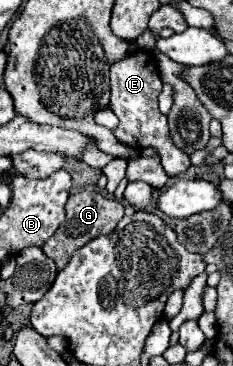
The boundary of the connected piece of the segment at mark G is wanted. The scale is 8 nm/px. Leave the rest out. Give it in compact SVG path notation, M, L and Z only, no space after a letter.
M76 192L68 198L66 204L66 220L64 224L60 224L60 228L54 232L54 236L50 236L44 242L42 252L48 254L48 258L52 258L56 262L58 268L64 268L72 256L74 250L82 248L86 242L90 242L92 238L100 236L100 234L110 234L114 232L114 226L118 224L118 220L124 216L124 206L122 202L114 200L114 198L106 198L100 192Z

